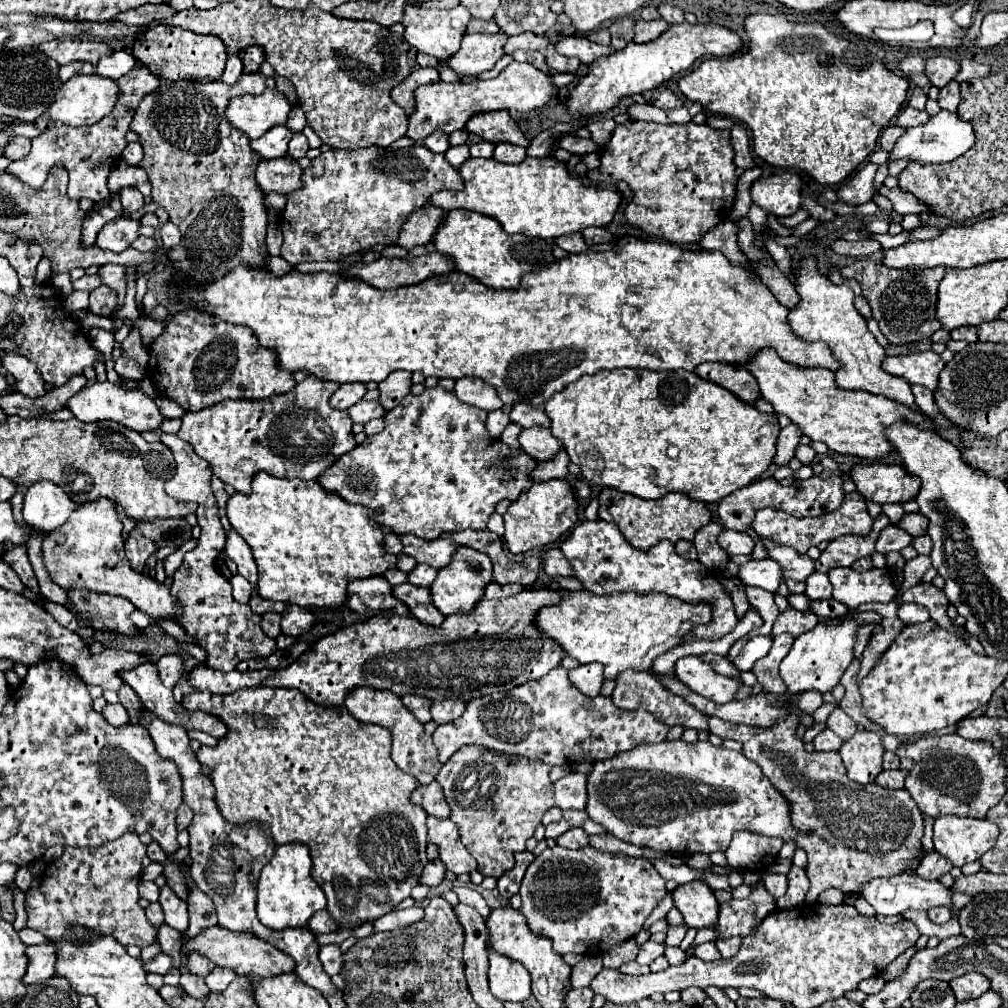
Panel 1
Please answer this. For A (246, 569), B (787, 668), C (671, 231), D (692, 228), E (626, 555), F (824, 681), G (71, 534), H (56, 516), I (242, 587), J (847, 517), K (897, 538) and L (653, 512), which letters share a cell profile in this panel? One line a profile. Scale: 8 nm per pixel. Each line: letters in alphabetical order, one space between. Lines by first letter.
A
B F
C D
E
G
H
I
J
K
L

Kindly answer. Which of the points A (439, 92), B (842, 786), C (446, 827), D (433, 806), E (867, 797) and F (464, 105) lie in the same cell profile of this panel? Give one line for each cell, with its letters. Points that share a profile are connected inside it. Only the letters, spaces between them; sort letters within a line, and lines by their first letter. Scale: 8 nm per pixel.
A F
B E
C
D

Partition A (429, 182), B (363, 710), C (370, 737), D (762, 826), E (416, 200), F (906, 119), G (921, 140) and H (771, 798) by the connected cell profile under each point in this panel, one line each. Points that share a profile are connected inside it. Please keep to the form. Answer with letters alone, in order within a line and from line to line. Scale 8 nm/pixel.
A E
B
C
D H
F
G

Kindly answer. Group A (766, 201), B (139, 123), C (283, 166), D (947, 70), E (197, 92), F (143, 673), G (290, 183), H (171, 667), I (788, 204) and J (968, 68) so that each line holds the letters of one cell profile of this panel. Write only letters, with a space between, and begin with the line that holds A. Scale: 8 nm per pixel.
A I
B E
C G
D
F
H
J

